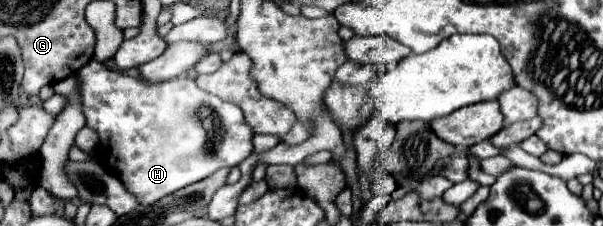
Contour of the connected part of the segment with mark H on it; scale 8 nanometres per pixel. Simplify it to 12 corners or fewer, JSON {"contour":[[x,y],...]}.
{"contour":[[90,60],[86,126],[140,200],[238,166],[252,132],[194,78]]}

